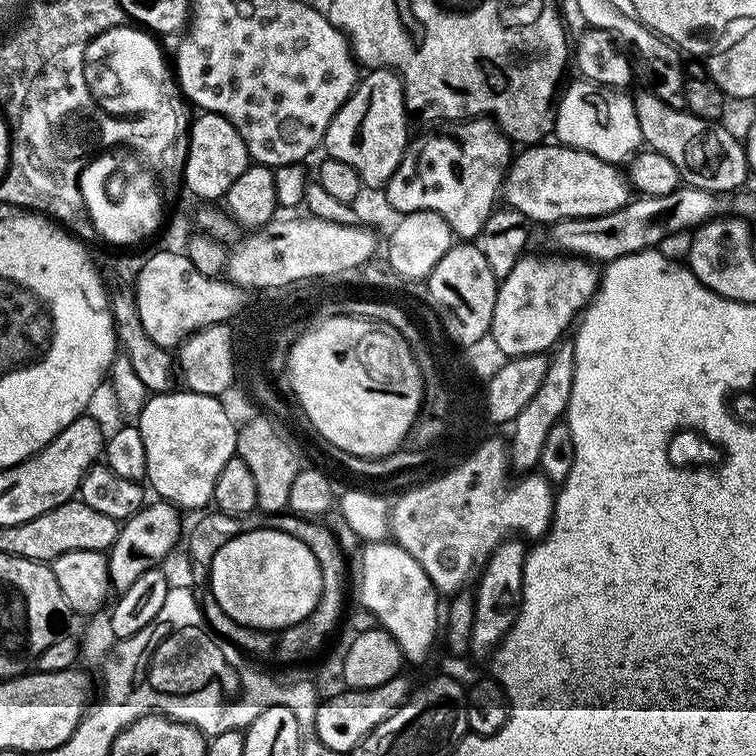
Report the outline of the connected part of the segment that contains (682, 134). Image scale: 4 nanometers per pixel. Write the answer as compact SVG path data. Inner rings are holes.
M647 90L632 96L634 114L638 114L638 130L641 141L651 151L662 154L674 162L681 181L687 187L732 194L743 189L750 175L745 145L728 128L715 120L703 120L684 108L666 106L662 98Z

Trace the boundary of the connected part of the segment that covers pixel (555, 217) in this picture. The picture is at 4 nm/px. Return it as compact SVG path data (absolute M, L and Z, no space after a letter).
M541 142L525 147L521 152L524 153L517 160L515 157L511 161L505 175L502 200L507 207L526 214L529 222L547 226L556 224L560 220L581 220L587 216L610 214L629 202L630 185L627 175L617 165L606 162L586 150L569 148L568 145L559 142Z

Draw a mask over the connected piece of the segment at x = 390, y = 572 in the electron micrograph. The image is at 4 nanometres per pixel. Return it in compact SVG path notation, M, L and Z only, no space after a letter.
M368 542L363 545L360 552L360 569L354 572L354 588L360 595L360 604L369 608L376 615L375 623L383 628L394 638L394 642L400 648L400 655L405 661L412 664L420 664L432 652L436 640L438 644L438 633L442 628L442 604L438 599L436 587L430 582L426 570L402 550L402 546L395 542Z

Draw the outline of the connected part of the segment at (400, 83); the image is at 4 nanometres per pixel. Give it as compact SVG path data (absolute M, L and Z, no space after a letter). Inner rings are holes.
M374 68L359 77L346 103L334 114L322 148L331 159L354 166L365 189L383 189L394 170L398 170L410 143L408 124L410 117L404 109L404 81L400 73L391 68Z

